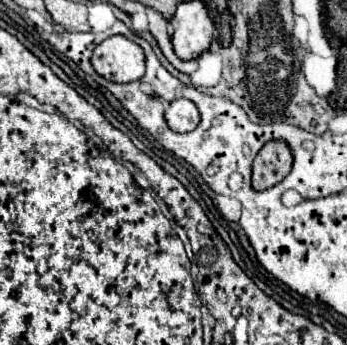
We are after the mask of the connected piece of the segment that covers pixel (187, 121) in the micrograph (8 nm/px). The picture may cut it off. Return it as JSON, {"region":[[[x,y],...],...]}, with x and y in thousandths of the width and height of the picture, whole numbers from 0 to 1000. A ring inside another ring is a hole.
{"region":[[[545,287],[493,293],[476,322],[476,345],[481,345],[481,362],[510,386],[556,380],[579,351],[562,299],[550,299]]]}

